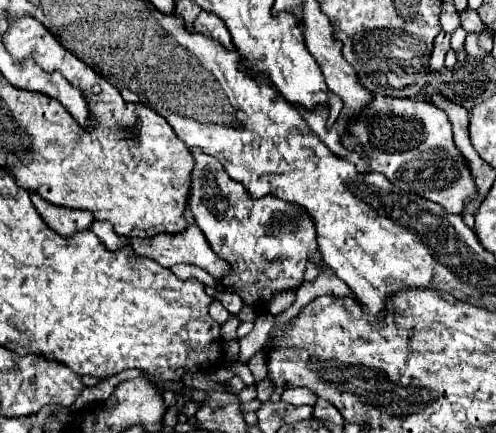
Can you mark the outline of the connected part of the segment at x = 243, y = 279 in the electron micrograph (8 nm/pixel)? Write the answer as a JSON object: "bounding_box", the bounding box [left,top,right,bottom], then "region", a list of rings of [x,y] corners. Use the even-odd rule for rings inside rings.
{"bounding_box":[190,150,318,310],"region":[[[192,150],[192,156],[196,166],[192,172],[190,210],[208,244],[212,244],[212,250],[222,260],[228,260],[232,268],[228,280],[222,280],[224,286],[236,292],[246,306],[256,310],[266,306],[278,292],[298,290],[304,282],[308,254],[318,248],[310,214],[276,196],[252,200],[240,182],[228,178],[220,160],[200,150]]]}

